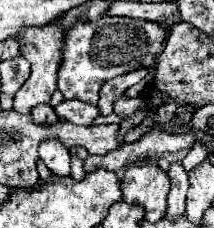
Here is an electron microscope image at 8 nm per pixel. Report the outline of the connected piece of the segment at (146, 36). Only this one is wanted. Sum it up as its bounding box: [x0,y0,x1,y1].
[58,16,166,104]

